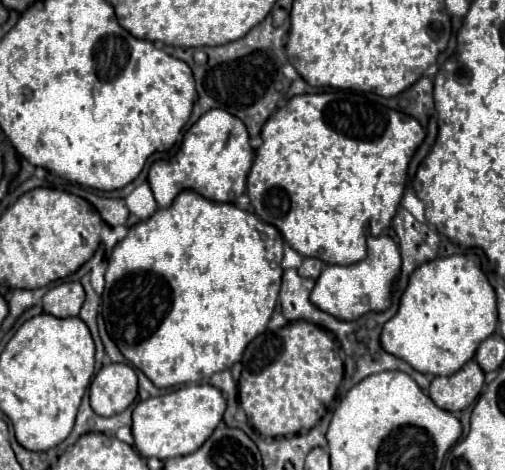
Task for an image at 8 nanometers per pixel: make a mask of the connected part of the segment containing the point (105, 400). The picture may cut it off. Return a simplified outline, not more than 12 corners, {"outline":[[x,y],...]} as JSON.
{"outline":[[110,363],[90,383],[96,413],[122,413],[138,395],[130,365]]}

